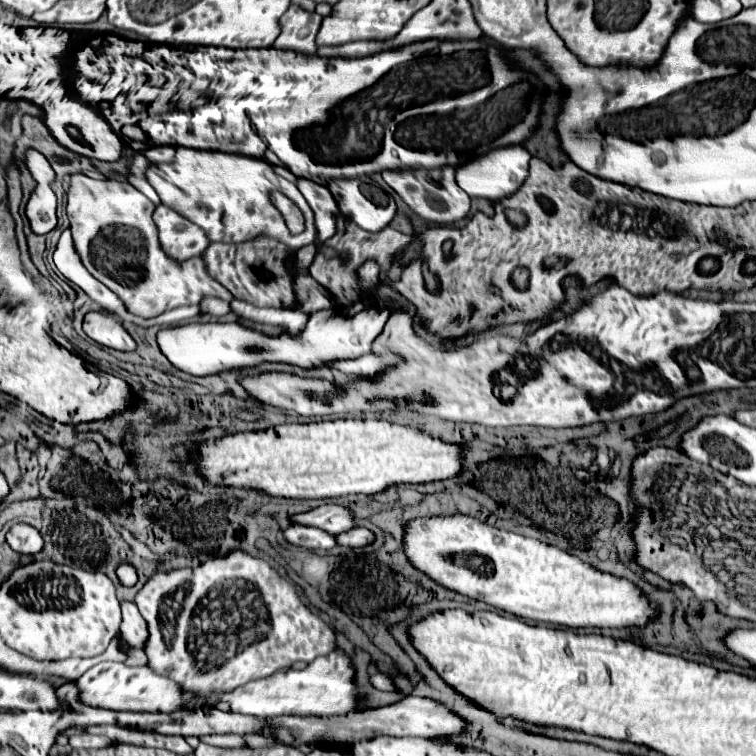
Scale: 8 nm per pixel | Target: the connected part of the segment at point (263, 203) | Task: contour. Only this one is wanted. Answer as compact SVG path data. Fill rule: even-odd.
M177 148L177 156L169 164L151 164L147 168L147 180L159 194L161 202L181 212L187 220L197 224L213 242L237 244L255 240L259 236L273 238L285 244L291 250L299 250L303 246L313 244L317 230L313 224L313 212L297 190L295 184L287 182L285 178L277 176L271 164L239 156L239 154L225 154L225 152L199 152L195 148ZM279 190L285 194L293 204L299 206L305 218L305 230L293 236L285 224L283 214L275 208L269 194Z

